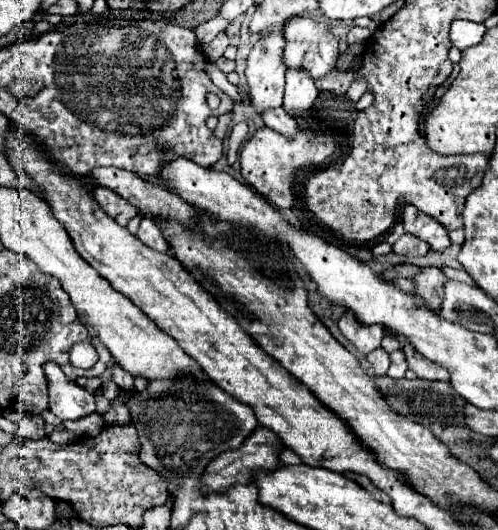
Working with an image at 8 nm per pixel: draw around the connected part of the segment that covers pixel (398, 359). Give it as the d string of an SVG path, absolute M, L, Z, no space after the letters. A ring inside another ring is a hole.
M403 350L393 352L389 358L391 358L391 368L389 368L387 376L389 376L389 378L403 378L405 372L407 372L407 362L405 362Z

